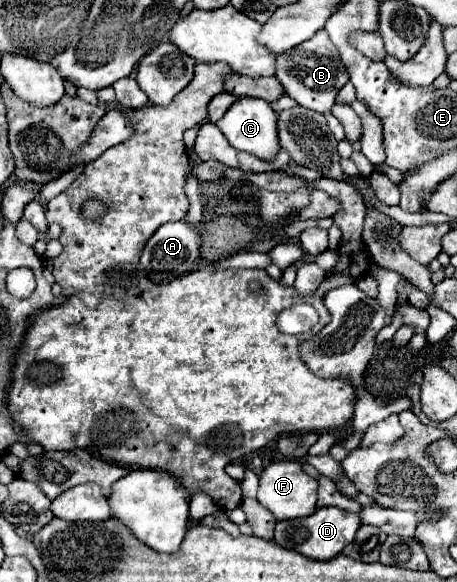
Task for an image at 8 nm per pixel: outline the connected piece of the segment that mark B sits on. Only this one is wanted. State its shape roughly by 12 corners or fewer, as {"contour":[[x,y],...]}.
{"contour":[[322,29],[280,53],[276,79],[306,109],[328,113],[348,71]]}

